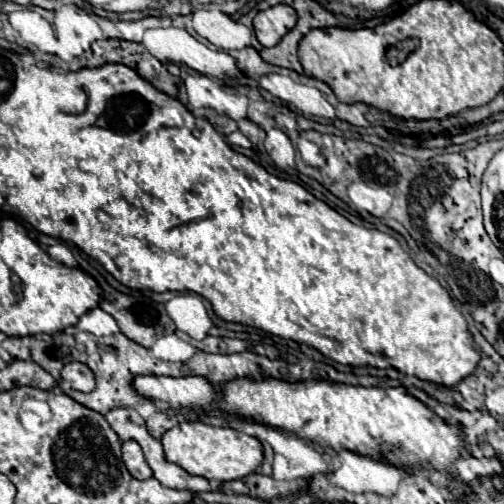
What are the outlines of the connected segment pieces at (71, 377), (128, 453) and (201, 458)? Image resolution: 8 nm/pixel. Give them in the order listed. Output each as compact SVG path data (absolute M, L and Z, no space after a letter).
M67 362L61 370L61 378L65 382L71 384L71 388L79 390L79 392L91 392L95 388L95 378L91 374L91 370L87 370L87 366L83 366L81 362Z
M135 440L123 442L123 462L125 462L127 470L131 472L131 476L137 478L137 480L147 480L147 478L153 476L149 464L143 458L141 446Z
M179 422L161 438L169 462L185 468L191 476L203 476L217 482L229 482L253 474L263 462L263 446L257 438L235 428L209 426L203 422Z

